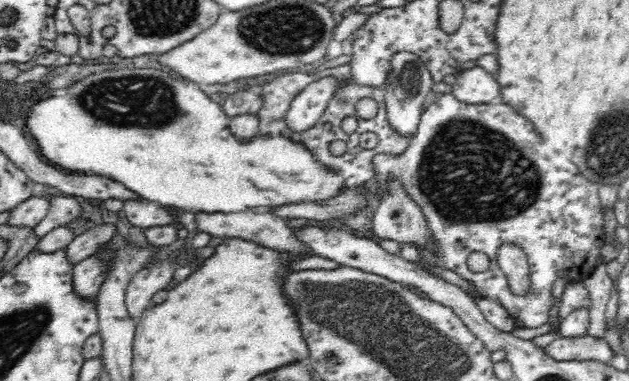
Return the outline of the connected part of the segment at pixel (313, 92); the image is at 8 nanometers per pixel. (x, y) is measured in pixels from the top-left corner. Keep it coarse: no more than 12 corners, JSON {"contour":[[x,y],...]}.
{"contour":[[334,76],[311,82],[286,112],[286,123],[304,132],[321,118]]}

